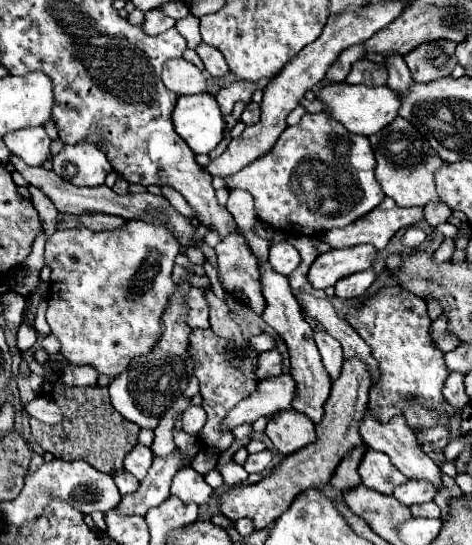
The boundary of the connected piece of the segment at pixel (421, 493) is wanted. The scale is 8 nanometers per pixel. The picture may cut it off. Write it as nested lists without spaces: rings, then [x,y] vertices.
[[[408,481],[400,487],[396,487],[392,497],[410,507],[414,503],[426,503],[426,501],[434,499],[434,487],[430,487],[430,483],[426,483],[426,481]]]

